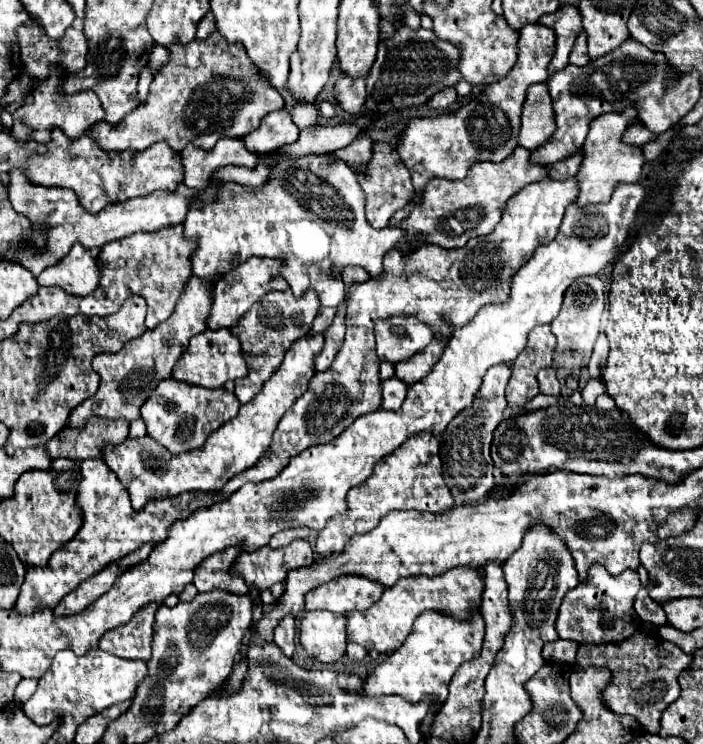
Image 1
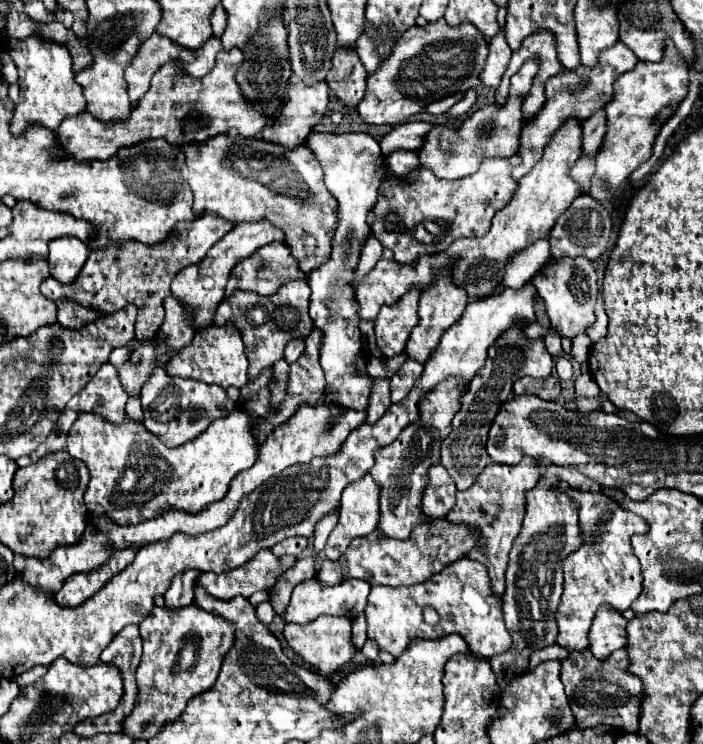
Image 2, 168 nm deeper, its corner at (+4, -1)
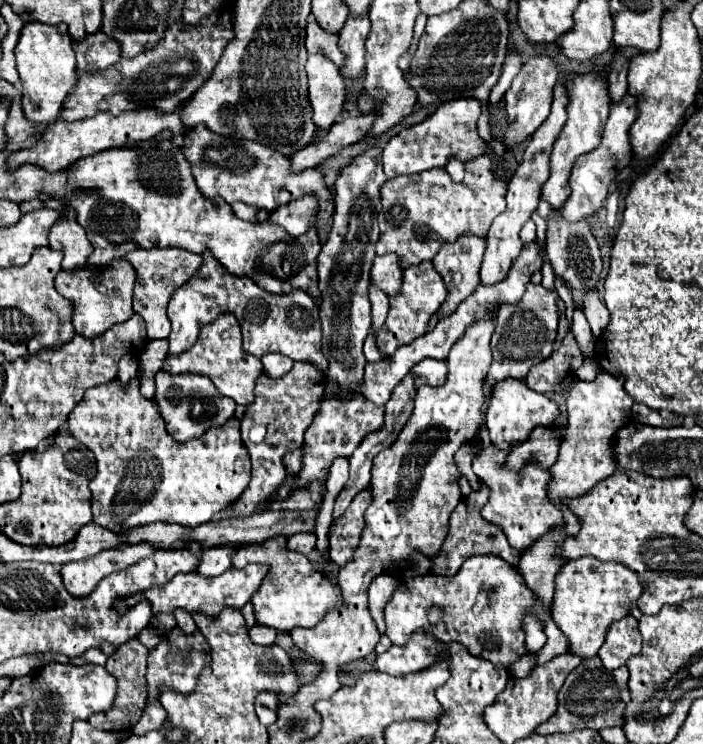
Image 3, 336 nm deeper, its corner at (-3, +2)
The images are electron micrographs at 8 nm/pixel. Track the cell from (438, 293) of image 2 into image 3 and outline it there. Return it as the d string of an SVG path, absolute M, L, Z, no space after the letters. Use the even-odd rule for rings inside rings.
M461 235L455 243L447 243L433 257L433 267L435 267L435 271L439 271L439 275L445 281L445 287L447 287L447 299L443 301L443 305L439 307L439 311L435 313L439 319L445 319L447 315L455 313L455 307L463 299L467 299L467 295L471 295L475 291L475 287L481 283L479 281L479 267L481 267L483 251L485 251L485 239L483 237L477 237L477 235Z

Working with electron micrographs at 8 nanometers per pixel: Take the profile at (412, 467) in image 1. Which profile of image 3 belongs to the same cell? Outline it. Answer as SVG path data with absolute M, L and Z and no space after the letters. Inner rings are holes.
M363 489L361 493L355 495L355 499L351 501L345 515L331 527L329 557L337 565L345 565L347 561L353 559L353 551L355 551L355 547L359 547L359 539L361 539L361 533L365 527L363 513L369 505L371 505L371 493L369 493L369 489Z

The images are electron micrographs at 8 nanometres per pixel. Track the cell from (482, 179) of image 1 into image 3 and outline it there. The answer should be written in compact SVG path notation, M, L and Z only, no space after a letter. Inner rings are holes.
M491 155L475 157L465 165L465 179L461 183L453 183L445 169L435 167L419 175L393 177L383 185L383 211L379 213L381 237L377 243L377 255L397 253L399 265L405 269L431 261L439 247L453 243L459 235L473 233L487 237L493 219L505 209L509 181L501 177L497 161Z

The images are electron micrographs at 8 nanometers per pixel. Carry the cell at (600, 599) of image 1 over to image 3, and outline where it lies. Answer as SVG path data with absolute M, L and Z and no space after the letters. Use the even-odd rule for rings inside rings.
M623 617L611 623L611 627L607 629L605 643L599 649L599 657L607 669L617 669L639 651L641 651L641 635L637 629L637 619Z

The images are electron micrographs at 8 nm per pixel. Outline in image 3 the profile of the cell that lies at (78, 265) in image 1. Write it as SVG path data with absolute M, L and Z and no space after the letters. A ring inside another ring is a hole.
M65 209L67 219L55 223L49 233L49 247L63 253L63 269L73 271L87 265L87 257L91 255L93 247L83 231L83 227L75 221L75 213Z

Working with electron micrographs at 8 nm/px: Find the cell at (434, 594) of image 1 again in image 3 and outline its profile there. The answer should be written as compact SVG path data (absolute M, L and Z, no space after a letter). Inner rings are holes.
M497 555L469 557L453 577L427 575L407 579L393 593L383 613L387 623L387 637L391 635L393 645L407 643L407 639L411 639L415 631L423 629L441 643L463 643L471 655L509 667L513 661L525 655L525 633L521 627L521 619L527 609L537 611L547 633L547 643L537 653L539 665L551 661L555 655L567 653L569 643L559 627L553 623L551 615L547 615L543 607L535 603L535 595L525 587L519 571ZM431 605L439 605L441 609L445 609L445 619L433 627L427 621L427 609Z

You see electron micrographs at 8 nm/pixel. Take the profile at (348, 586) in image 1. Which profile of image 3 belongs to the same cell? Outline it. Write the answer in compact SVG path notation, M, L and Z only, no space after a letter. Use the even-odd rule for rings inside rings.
M267 539L267 543L241 547L233 557L233 567L243 569L249 563L265 563L269 565L269 573L263 579L263 585L253 595L251 603L255 607L255 621L267 627L275 627L277 631L291 631L293 627L315 627L331 607L339 607L341 597L339 585L329 581L329 577L317 571L305 555L297 551L289 551L285 545L277 545L277 539Z

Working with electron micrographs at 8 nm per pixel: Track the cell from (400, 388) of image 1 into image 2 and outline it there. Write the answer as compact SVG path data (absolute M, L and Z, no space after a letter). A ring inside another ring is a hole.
M406 360L400 370L392 376L392 402L402 402L406 394L412 390L412 386L420 380L424 366L414 360Z

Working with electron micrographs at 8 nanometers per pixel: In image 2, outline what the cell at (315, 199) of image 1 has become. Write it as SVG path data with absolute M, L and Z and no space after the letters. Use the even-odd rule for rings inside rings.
M218 134L202 144L184 146L184 154L198 216L218 214L232 222L270 220L284 230L286 244L304 272L328 260L332 230L336 230L336 206L324 186L322 166L308 146L288 150L262 140L262 134L254 138ZM324 204L328 204L328 210L324 210Z

